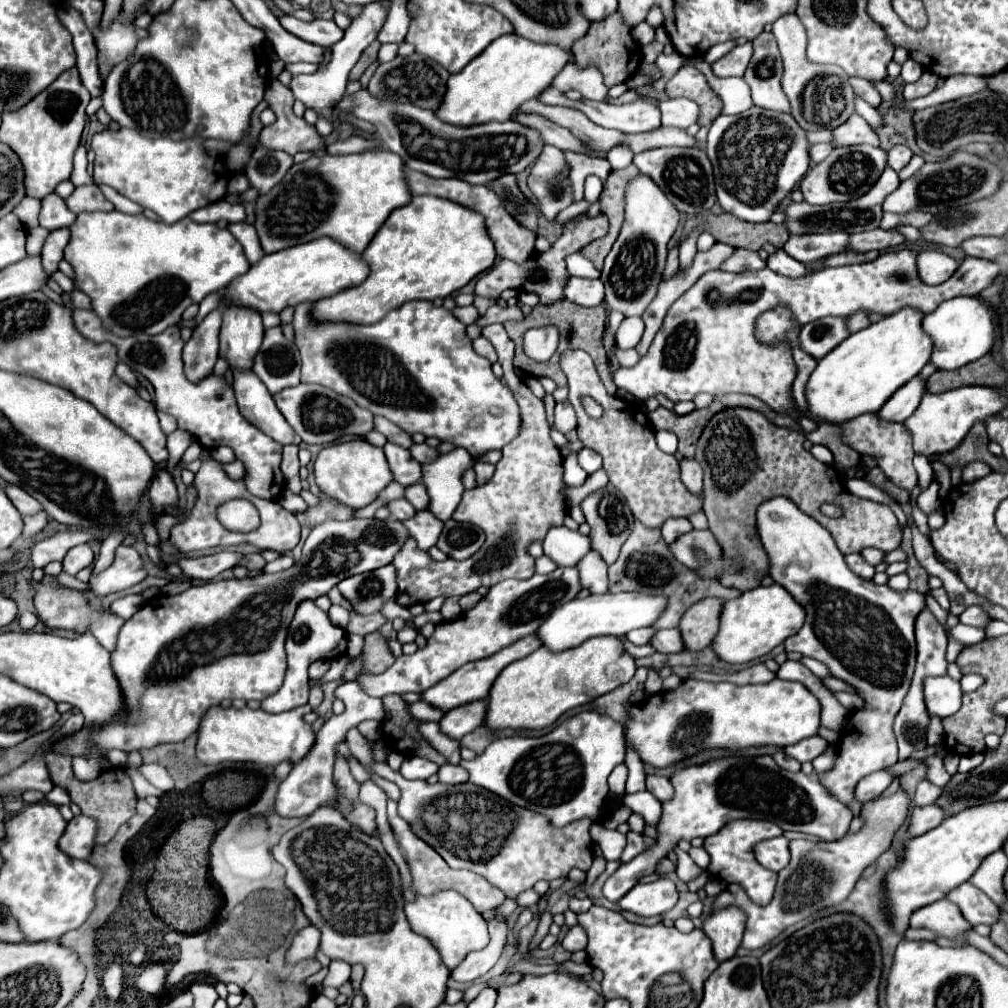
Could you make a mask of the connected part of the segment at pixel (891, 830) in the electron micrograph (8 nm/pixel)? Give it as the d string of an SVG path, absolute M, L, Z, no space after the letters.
M903 787L889 797L879 797L871 803L865 803L861 809L861 819L865 821L865 827L859 833L847 835L845 839L839 841L815 841L815 843L805 843L805 839L791 841L791 861L779 873L773 901L767 907L757 907L755 903L751 903L739 885L727 885L727 889L715 897L713 911L727 907L743 909L747 915L743 947L761 949L797 921L811 919L817 911L845 901L853 891L855 883L859 881L861 873L881 853L885 853L891 847L893 835L905 823L907 815L909 815L909 793Z

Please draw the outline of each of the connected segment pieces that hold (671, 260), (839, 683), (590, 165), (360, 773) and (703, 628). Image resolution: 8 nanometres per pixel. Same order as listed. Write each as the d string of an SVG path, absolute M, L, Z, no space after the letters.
M671 247L671 249L669 249L669 257L667 257L667 267L665 267L665 271L663 271L663 281L671 279L671 277L679 271L677 255L679 255L679 249L677 249L677 247Z
M837 677L823 679L823 683L825 683L831 691L847 691L847 693L857 693L857 691L853 691L853 687L849 687L849 683L845 683L843 679L837 679Z
M565 151L565 159L571 163L569 181L573 185L573 203L583 199L583 181L585 181L587 175L595 173L595 175L599 175L599 178L605 184L607 173L611 171L607 159L591 158L581 155L581 153L571 153L571 151Z
M350 757L348 759L348 764L350 767L350 771L354 777L354 779L359 783L365 782L367 779L370 778L369 774L363 768L363 766L357 761L355 757Z
M703 599L685 611L679 623L679 631L687 651L701 651L709 647L719 627L721 605L723 603L719 599Z

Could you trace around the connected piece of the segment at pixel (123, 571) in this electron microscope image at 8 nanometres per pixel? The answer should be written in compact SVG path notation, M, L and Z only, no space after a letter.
M119 545L115 551L113 565L103 573L91 577L89 585L91 585L91 591L95 591L97 595L105 595L105 593L129 589L141 583L145 577L147 573L143 569L139 553L129 545Z

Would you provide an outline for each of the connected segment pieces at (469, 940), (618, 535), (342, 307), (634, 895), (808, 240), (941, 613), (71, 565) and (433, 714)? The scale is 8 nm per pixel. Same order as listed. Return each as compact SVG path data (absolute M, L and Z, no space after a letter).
M439 891L437 895L417 895L405 903L405 915L415 933L427 937L443 957L443 963L453 971L471 951L479 951L489 943L487 923L481 913L457 891Z
M609 483L607 487L603 487L597 493L589 495L581 503L581 509L583 509L583 515L585 515L587 523L591 525L591 533L589 533L591 549L597 551L605 559L607 565L613 565L617 561L619 549L625 543L625 539L629 537L629 531L633 529L633 521L635 521L633 515L629 515L629 507L627 507L625 497Z
M419 195L413 197L405 207L395 209L387 221L381 225L369 247L361 253L361 259L369 265L371 273L369 277L351 289L345 289L337 295L331 295L327 299L317 301L311 307L313 321L321 323L357 323L357 325L371 325L381 321L389 311L395 307L401 307L407 301L425 299L433 301L437 297L445 299L453 295L457 289L465 287L473 277L487 271L495 263L495 247L491 239L485 233L483 217L471 209L465 209L457 203L451 203L447 199L431 197L431 195Z
M659 877L653 883L635 885L627 895L621 897L619 907L633 911L641 917L653 917L673 909L675 903L677 903L675 883L667 877Z
M837 231L837 233L815 233L815 235L791 235L783 251L787 251L793 259L807 263L815 259L829 257L833 253L845 251L847 245L847 233Z
M926 595L926 605L933 613L933 615L937 618L939 623L945 627L946 632L949 633L950 628L946 624L947 615L949 612L942 609L931 595Z
M89 545L71 547L63 559L63 571L69 575L77 575L81 569L93 563L93 551Z
M425 701L411 703L411 705L407 707L407 711L409 711L411 715L415 715L415 719L419 719L419 721L439 721L441 715L443 715L439 709L427 705Z

